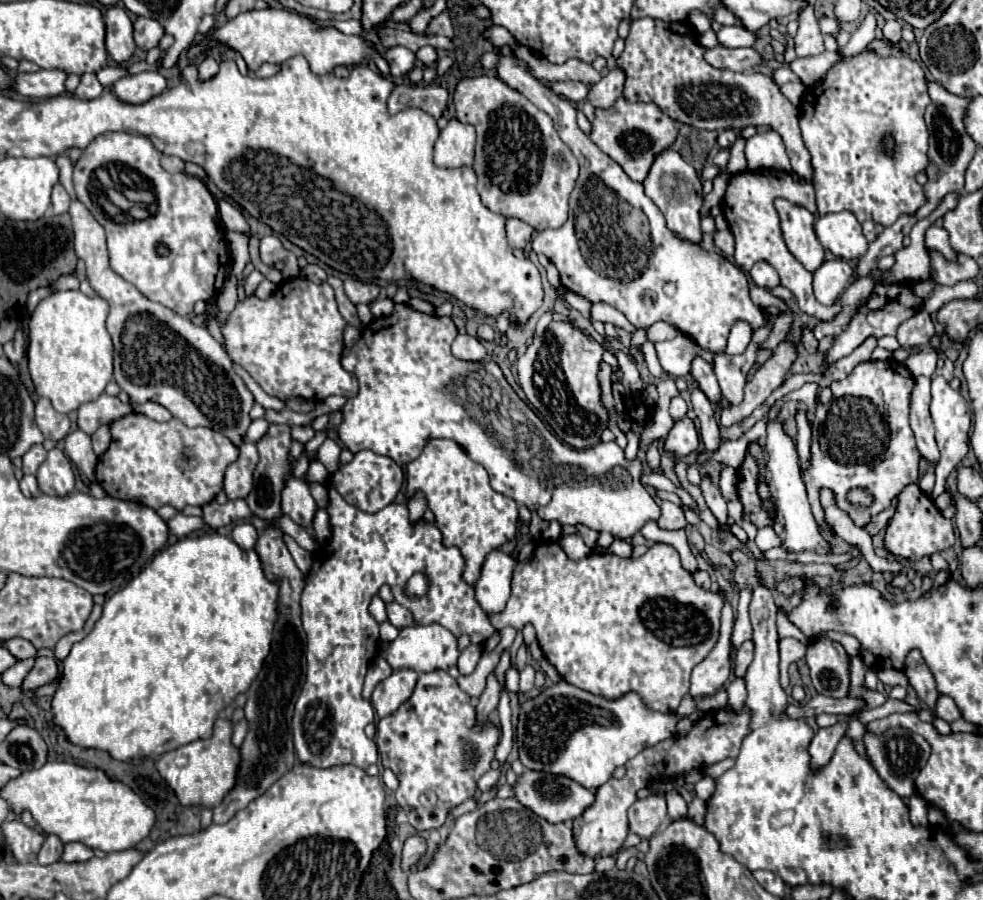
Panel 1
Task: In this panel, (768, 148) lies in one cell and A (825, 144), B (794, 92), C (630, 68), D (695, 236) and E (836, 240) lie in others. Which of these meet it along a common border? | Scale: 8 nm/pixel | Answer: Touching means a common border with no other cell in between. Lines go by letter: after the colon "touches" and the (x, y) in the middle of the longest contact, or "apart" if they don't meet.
A: apart
B: apart
C: touches (785, 146)
D: apart
E: apart

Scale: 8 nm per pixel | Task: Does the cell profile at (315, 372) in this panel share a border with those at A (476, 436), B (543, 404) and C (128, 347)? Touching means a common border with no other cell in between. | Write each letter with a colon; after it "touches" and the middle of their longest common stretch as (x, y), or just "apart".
A: touches (350, 371)
B: apart
C: touches (229, 356)

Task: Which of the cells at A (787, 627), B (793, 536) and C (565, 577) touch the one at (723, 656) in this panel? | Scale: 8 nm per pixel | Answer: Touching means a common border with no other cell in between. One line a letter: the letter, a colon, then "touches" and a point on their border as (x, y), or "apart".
A: apart
B: apart
C: touches (710, 651)

